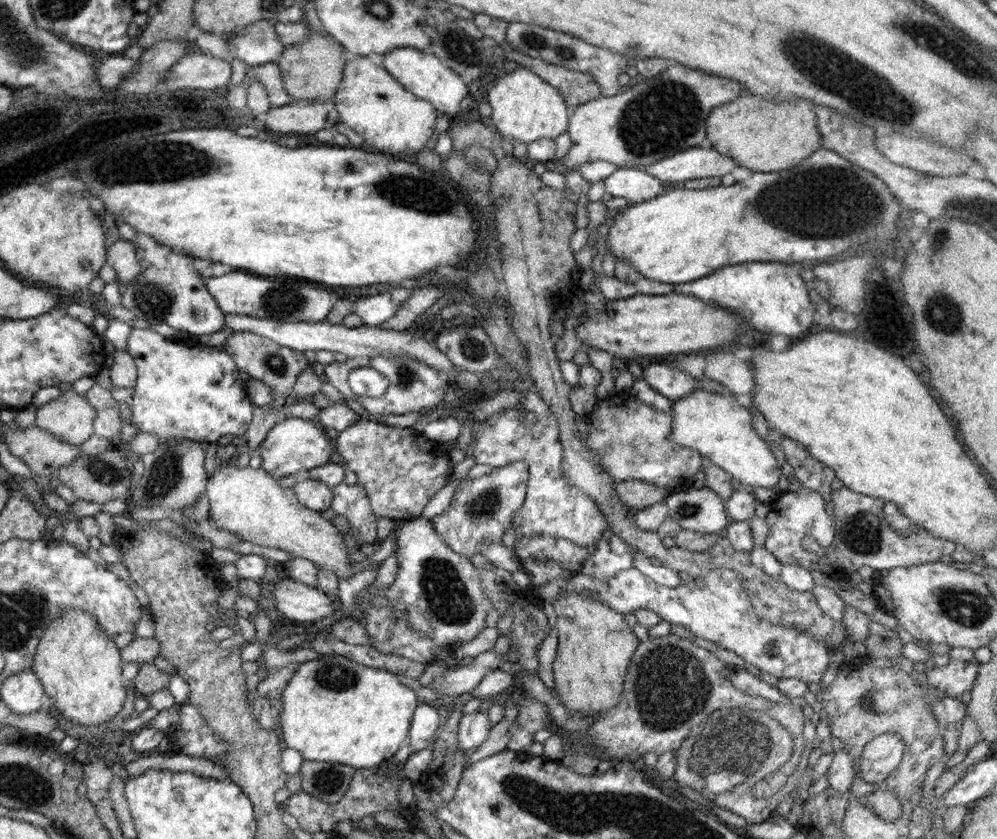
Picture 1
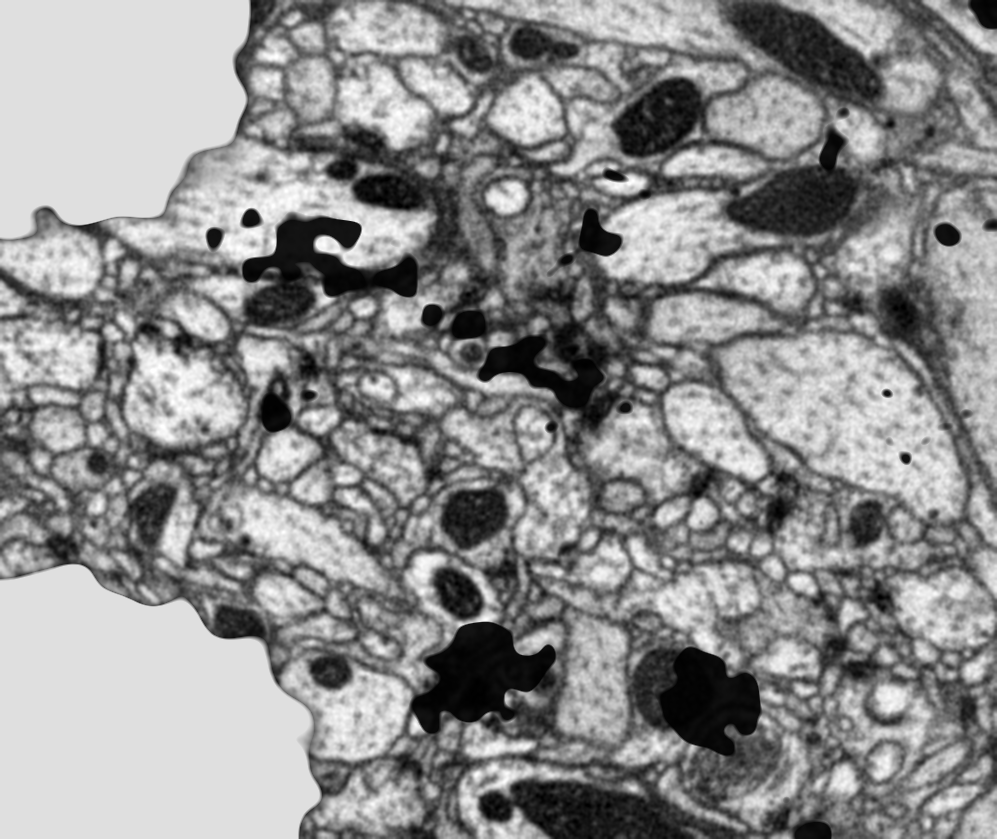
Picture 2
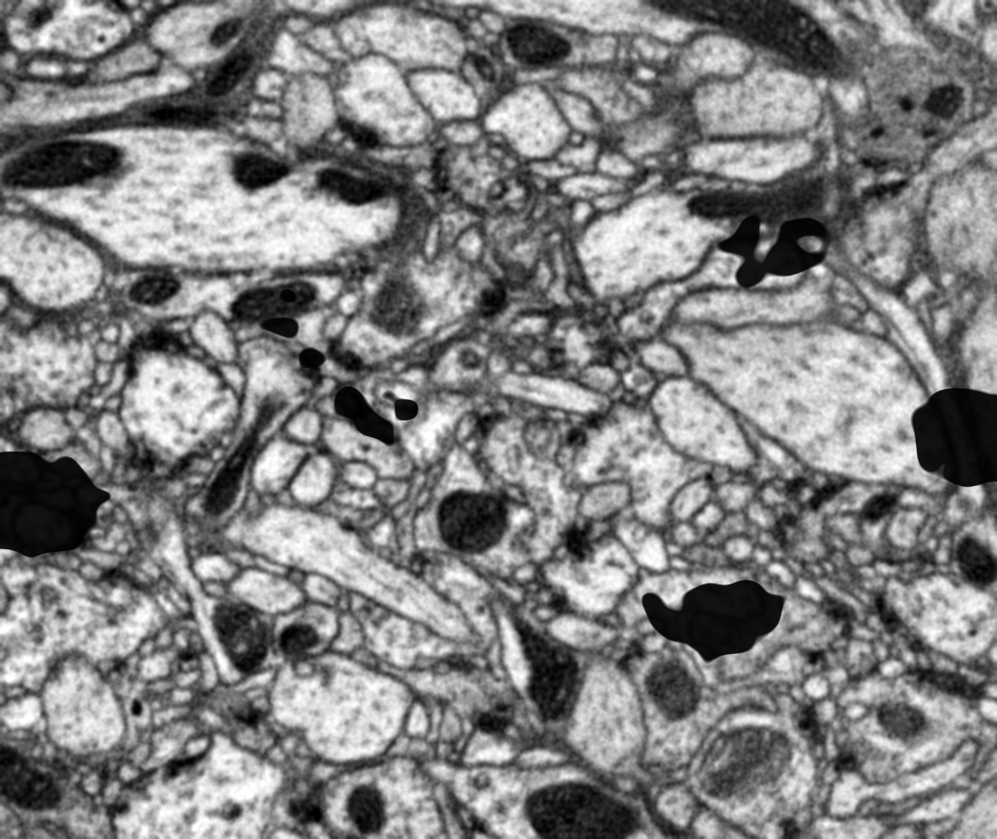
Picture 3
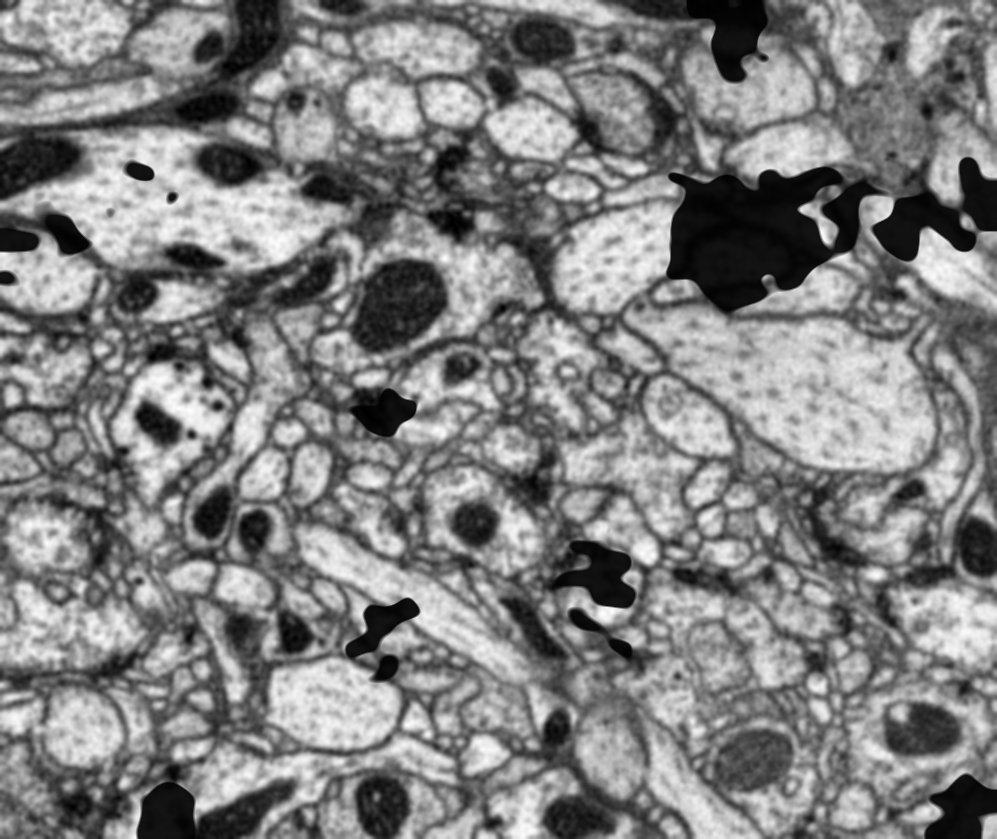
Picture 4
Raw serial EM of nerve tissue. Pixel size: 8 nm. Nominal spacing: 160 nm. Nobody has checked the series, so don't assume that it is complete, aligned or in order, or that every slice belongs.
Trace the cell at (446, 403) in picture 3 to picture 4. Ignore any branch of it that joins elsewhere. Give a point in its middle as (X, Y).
(432, 433)

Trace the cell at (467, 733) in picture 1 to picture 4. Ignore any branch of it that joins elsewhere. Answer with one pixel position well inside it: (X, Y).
(485, 754)

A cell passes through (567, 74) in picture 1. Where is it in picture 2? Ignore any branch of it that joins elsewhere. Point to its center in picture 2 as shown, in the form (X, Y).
(569, 83)

